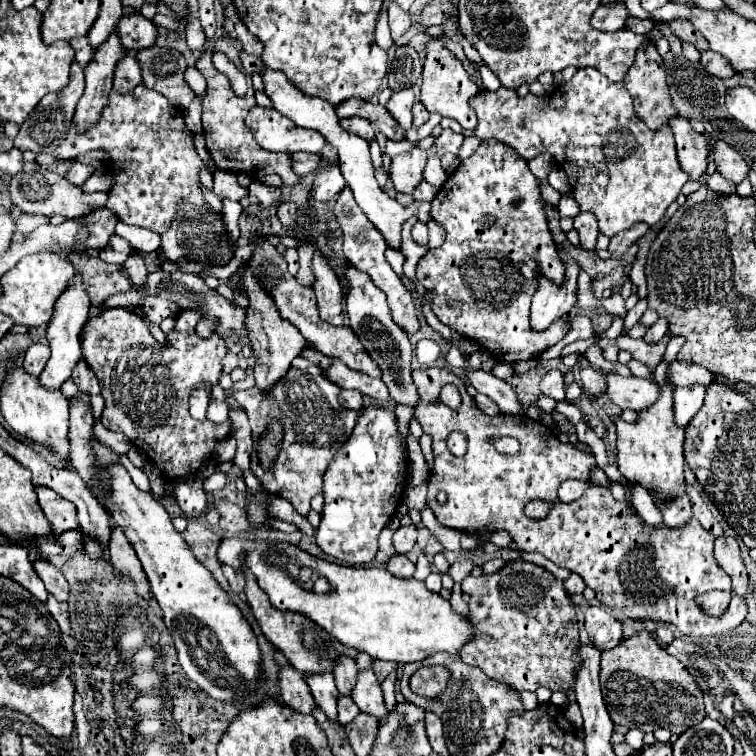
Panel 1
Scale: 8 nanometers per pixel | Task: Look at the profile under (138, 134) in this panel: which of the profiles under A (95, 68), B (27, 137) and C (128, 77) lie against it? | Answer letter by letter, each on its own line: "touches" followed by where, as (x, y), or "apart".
A: touches (97, 118)
B: touches (68, 131)
C: touches (127, 92)

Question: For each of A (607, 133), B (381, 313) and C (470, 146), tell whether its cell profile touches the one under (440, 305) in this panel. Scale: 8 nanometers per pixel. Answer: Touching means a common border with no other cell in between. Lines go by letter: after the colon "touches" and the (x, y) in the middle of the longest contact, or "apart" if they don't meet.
A: touches (507, 145)
B: apart
C: touches (472, 153)

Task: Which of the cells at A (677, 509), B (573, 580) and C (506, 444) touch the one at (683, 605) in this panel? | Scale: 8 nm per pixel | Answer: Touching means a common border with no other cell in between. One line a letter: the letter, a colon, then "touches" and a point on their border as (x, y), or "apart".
A: touches (678, 527)
B: touches (581, 577)
C: touches (500, 451)

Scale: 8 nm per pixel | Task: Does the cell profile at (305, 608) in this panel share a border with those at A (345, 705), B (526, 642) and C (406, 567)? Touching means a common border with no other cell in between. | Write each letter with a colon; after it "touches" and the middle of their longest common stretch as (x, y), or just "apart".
A: apart
B: touches (472, 632)
C: touches (397, 577)

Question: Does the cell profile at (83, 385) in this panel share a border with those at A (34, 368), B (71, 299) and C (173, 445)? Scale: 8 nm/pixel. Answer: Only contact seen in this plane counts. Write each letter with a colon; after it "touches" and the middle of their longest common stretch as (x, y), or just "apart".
A: apart
B: touches (74, 367)
C: touches (92, 374)

